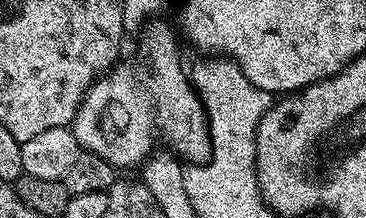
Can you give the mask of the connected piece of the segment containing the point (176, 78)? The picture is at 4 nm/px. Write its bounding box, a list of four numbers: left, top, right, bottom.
[71,27,212,169]

